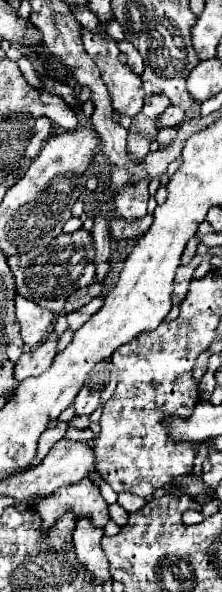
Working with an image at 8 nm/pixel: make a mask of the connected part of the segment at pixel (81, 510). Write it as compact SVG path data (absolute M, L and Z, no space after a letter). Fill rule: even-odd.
M87 477L75 485L55 491L55 495L49 495L47 499L39 499L35 513L41 517L43 535L47 535L47 531L55 527L59 517L67 511L75 513L75 521L79 521L83 515L89 517L89 521L99 529L111 521L105 499L101 497L97 485L93 485Z

